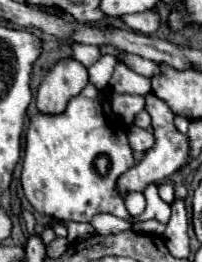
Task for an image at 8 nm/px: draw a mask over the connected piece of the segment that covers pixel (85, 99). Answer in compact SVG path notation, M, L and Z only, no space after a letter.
M87 84L87 88L67 104L63 114L37 114L31 118L23 154L23 192L37 212L51 218L89 222L95 214L110 213L125 219L137 233L162 235L166 225L154 219L135 222L115 192L117 178L135 162L125 128L111 116L109 96L111 92L101 94Z

